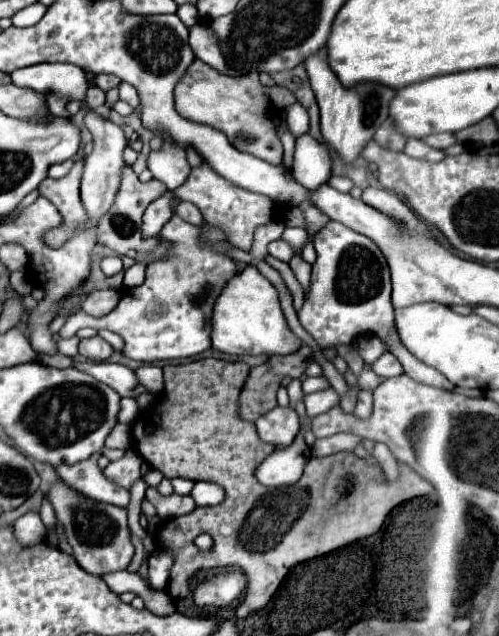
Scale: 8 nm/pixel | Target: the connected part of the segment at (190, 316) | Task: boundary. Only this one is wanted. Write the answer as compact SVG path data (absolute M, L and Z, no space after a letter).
M173 196L173 216L161 230L161 238L173 242L171 256L149 264L145 282L125 290L117 308L109 314L99 318L89 316L83 310L73 314L61 328L61 338L71 338L85 326L95 330L105 328L117 332L125 340L125 357L142 363L189 358L211 348L213 304L225 282L233 278L237 270L231 258L211 250L211 246L201 240L201 230L197 226L177 216L175 208L179 202L181 200Z

